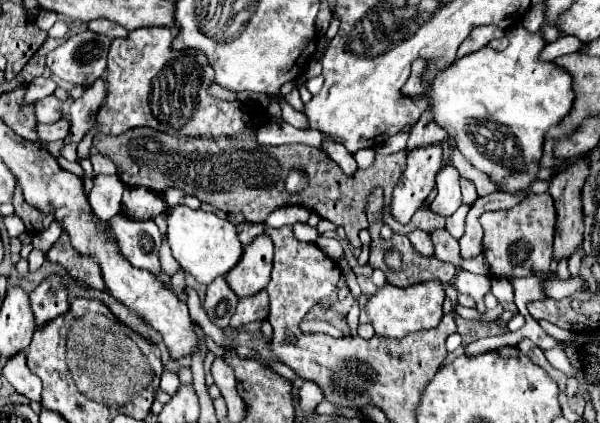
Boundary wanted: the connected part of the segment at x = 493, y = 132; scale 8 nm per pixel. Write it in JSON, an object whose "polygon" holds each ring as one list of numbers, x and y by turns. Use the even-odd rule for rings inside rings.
{"polygon":[[518,23,507,29,507,36,510,45,506,51,498,53,484,47,466,55,438,73,430,87,424,87,420,79,426,61,414,61,412,75,402,93,412,99,428,95,436,123,456,139,460,153,476,169,488,173,500,191,512,193,524,203,530,195,530,185,538,179,544,137,572,111,576,93,572,91,570,73,564,73,554,61,540,59,542,49,548,45,542,29,530,33]]}

